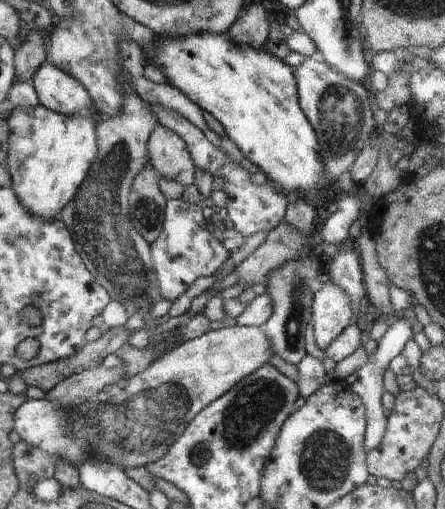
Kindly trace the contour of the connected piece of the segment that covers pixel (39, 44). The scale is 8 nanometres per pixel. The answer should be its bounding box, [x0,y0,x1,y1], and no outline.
[17,31,47,84]

